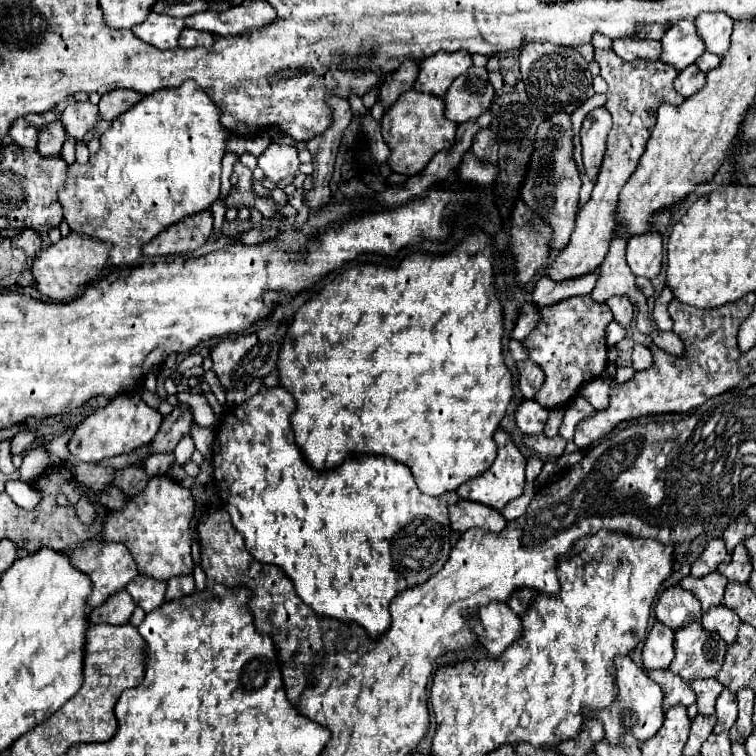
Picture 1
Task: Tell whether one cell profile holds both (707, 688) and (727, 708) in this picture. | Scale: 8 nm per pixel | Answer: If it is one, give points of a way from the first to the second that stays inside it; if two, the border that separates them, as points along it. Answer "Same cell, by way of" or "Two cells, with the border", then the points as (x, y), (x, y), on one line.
Two cells, with the border (715, 714), (717, 697), (719, 697), (721, 691), (723, 691), (724, 688)

